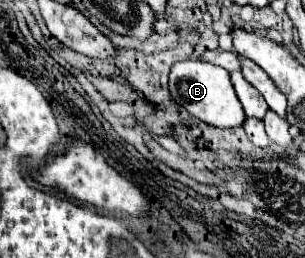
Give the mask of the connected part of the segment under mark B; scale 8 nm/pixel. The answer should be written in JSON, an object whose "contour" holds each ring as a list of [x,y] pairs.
{"contour":[[[182,60],[176,62],[168,76],[168,90],[174,104],[182,106],[190,116],[216,126],[216,128],[236,128],[242,126],[246,116],[242,106],[238,104],[236,92],[230,82],[230,74],[214,64],[206,64],[202,60]]]}

